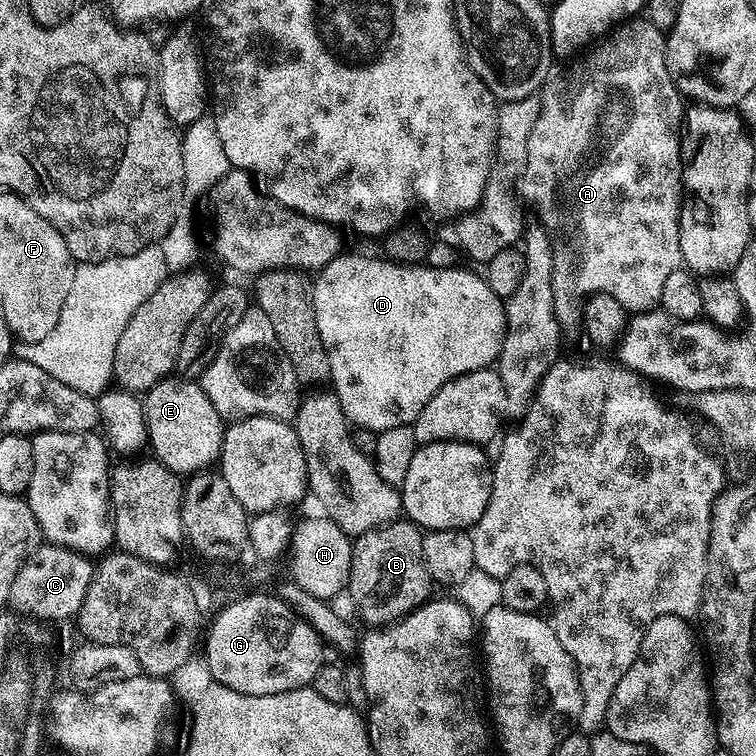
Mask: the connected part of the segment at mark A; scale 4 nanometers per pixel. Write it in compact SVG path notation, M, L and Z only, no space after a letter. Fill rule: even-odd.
M633 18L613 28L595 47L585 51L575 61L577 64L565 76L558 77L556 81L553 79L543 89L538 122L534 122L534 130L530 130L528 157L524 174L518 181L518 192L523 199L525 196L540 210L541 220L539 221L548 232L548 237L552 240L553 245L560 250L572 248L572 264L564 258L557 259L556 262L557 273L564 274L572 268L572 288L568 284L559 285L558 296L561 301L570 299L572 292L574 295L580 296L579 298L585 297L587 294L605 292L617 300L629 313L647 312L659 305L662 298L662 285L665 284L666 277L674 274L674 270L678 270L682 266L680 258L680 206L682 203L680 142L682 117L686 108L685 105L680 105L682 103L680 91L670 78L670 70L666 70L665 39L665 33L660 32L658 26L651 24L647 18Z

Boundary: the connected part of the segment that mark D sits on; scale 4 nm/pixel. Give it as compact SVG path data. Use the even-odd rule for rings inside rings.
M341 254L334 257L326 267L319 269L318 278L313 279L312 289L314 290L314 318L318 326L318 334L330 358L331 391L335 392L337 398L340 399L340 408L344 411L344 417L357 429L365 428L379 434L390 430L391 427L406 427L415 424L418 414L422 414L422 406L426 406L426 402L430 402L430 398L434 398L434 394L438 394L438 390L446 382L467 372L476 372L480 368L495 365L502 350L506 318L504 317L505 301L490 290L488 281L479 271L478 273L467 272L461 266L434 269L427 266L397 265L379 255L376 256Z

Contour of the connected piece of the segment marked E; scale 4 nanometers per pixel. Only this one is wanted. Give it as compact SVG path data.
M165 378L143 393L142 399L151 455L171 472L195 474L219 461L226 424L197 381Z

